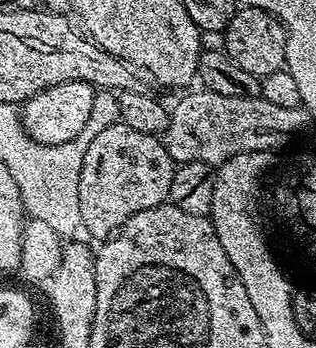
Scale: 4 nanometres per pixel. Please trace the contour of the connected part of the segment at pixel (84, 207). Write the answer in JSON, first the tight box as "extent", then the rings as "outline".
{"extent":[80,120,175,240],"outline":[[[121,120],[104,128],[104,132],[88,144],[84,164],[80,164],[81,229],[97,240],[105,240],[116,234],[136,212],[163,205],[170,197],[175,169],[174,157],[167,152],[165,141],[159,135],[136,132],[136,128],[128,128]]]}

